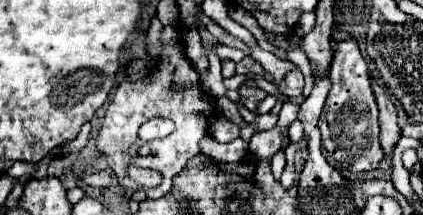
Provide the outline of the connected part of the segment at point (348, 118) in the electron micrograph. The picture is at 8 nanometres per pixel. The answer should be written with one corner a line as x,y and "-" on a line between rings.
354,36
336,44
334,60
330,68
330,82
332,82
332,88
318,122
318,128
322,132
322,146
338,164
352,168
354,172
374,170
384,158
384,152
378,140
378,134
380,134
378,104
370,84
370,72
368,72
366,60
362,58
358,40

